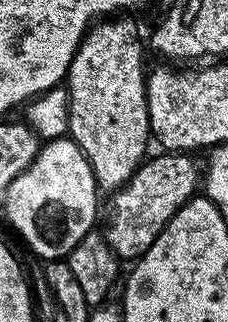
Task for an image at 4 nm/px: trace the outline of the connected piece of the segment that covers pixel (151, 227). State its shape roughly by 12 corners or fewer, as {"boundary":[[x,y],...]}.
{"boundary":[[158,153],[113,192],[106,243],[137,261],[200,187],[190,153]]}

